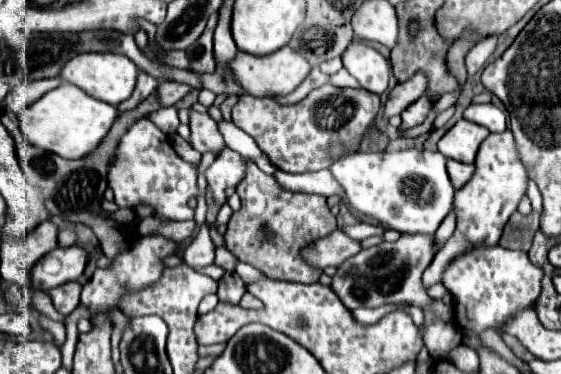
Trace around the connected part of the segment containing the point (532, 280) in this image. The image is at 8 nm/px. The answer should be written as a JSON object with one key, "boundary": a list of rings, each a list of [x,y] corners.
{"boundary":[[[500,245],[474,247],[454,257],[442,273],[442,285],[456,297],[454,323],[466,331],[482,333],[492,327],[502,331],[506,319],[526,307],[532,307],[540,295],[540,279],[544,271],[530,263],[524,251],[510,251]]]}

